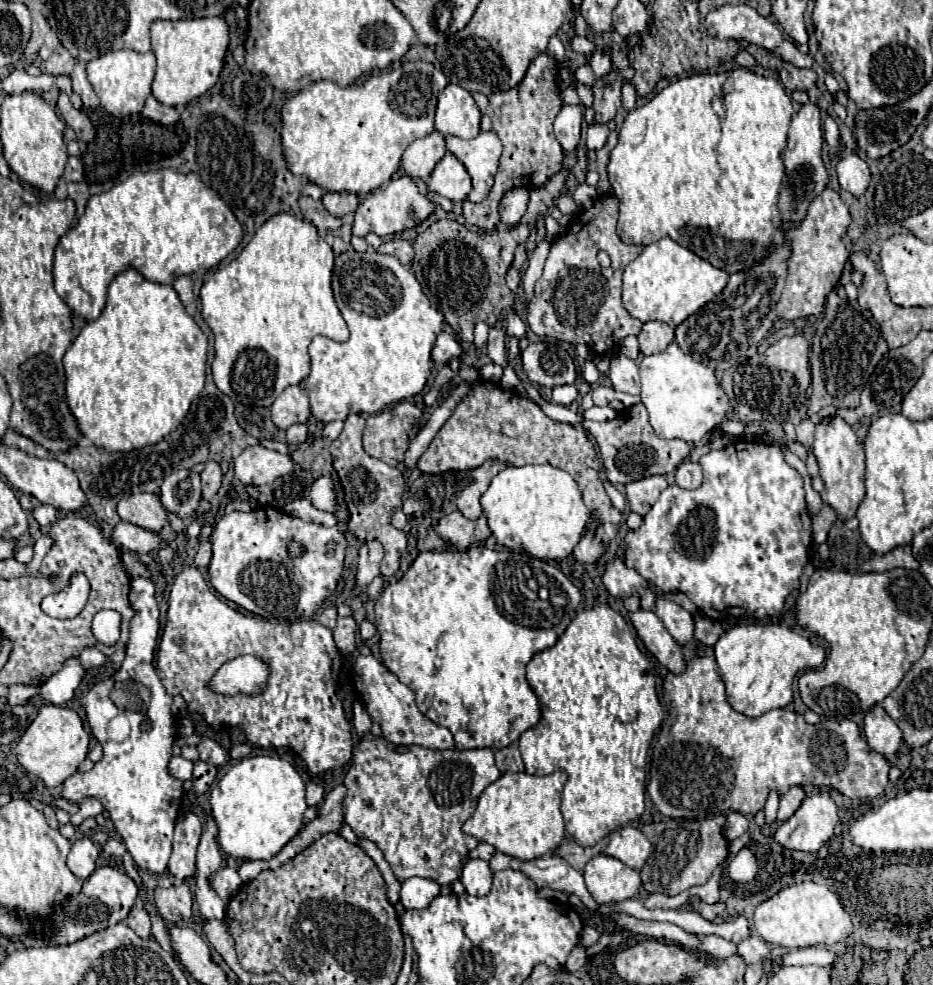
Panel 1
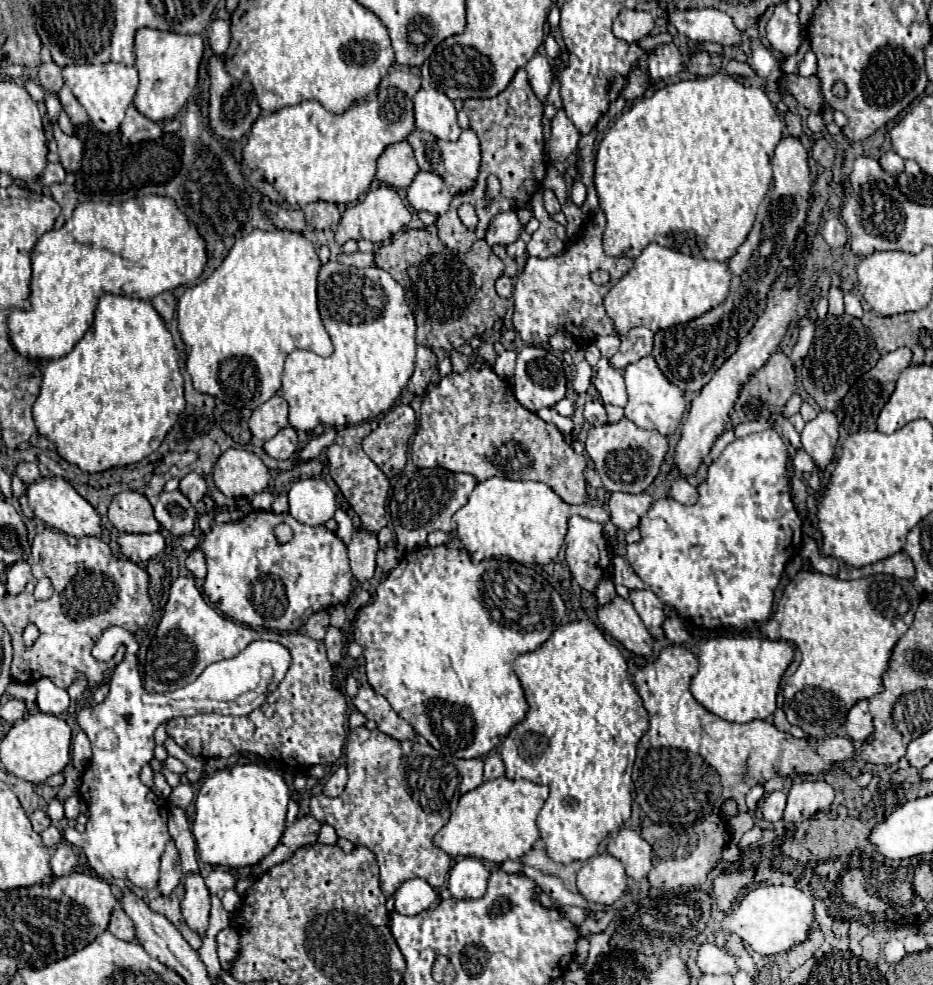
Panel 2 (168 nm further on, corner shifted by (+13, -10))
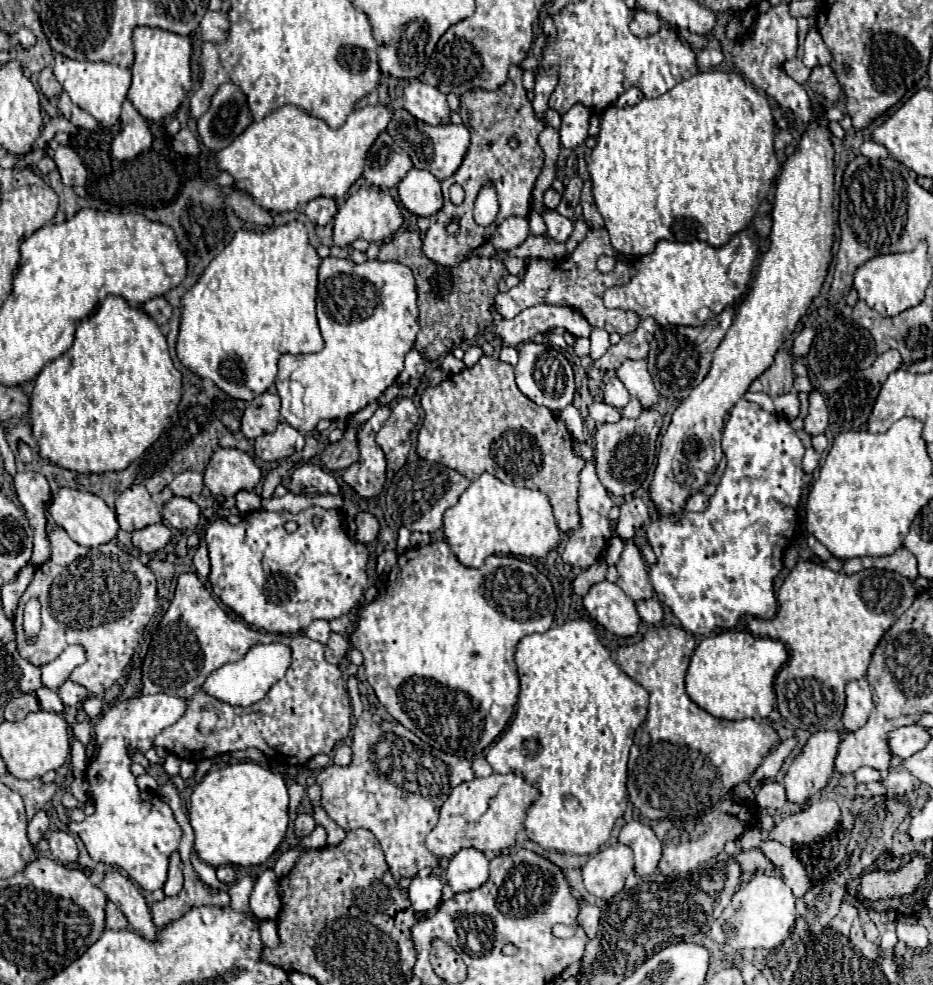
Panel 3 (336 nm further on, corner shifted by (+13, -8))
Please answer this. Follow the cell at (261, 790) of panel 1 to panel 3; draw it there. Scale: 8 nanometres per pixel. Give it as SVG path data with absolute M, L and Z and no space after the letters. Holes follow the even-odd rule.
M240 762L226 766L222 770L210 772L202 778L202 782L194 788L190 796L190 824L194 828L196 840L194 850L198 852L200 860L218 868L226 864L240 864L240 866L254 866L266 862L278 844L284 840L288 828L288 792L286 782L280 774L264 770L256 762Z

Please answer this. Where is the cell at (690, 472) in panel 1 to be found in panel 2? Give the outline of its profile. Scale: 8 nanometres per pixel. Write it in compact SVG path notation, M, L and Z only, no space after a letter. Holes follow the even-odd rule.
M676 478L672 480L670 484L670 492L668 496L672 496L676 502L680 504L696 504L696 498L698 498L698 492L692 484L688 484L686 478Z

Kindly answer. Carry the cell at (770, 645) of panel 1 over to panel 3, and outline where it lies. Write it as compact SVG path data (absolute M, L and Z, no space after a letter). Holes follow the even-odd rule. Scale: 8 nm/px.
M726 630L704 638L694 650L686 674L686 692L702 710L716 718L768 718L776 704L774 678L786 660L788 652L780 640L752 636L749 631Z

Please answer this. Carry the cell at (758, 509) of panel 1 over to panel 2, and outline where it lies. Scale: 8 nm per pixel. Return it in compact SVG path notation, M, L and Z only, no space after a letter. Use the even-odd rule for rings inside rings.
M766 430L766 432L760 432L760 434L748 434L744 438L736 438L732 444L728 444L724 448L724 452L708 466L708 474L706 474L706 480L698 486L698 502L692 504L692 506L684 506L680 502L676 502L674 498L660 498L652 504L652 508L640 518L640 524L638 524L638 530L640 530L640 542L636 544L630 544L626 548L626 560L628 564L634 568L634 572L650 586L650 590L664 602L664 604L670 604L682 618L688 618L692 620L696 626L702 626L702 628L728 628L728 626L734 626L733 629L737 631L743 631L747 628L748 622L762 622L766 620L770 614L772 614L772 604L774 604L774 588L778 586L780 578L782 578L782 572L784 572L784 566L786 562L798 554L800 550L800 544L803 540L802 519L799 516L796 508L794 508L794 502L792 502L792 496L790 496L790 476L788 476L788 470L786 470L786 462L790 460L788 452L786 452L786 446L784 446L784 440L774 432L774 430Z

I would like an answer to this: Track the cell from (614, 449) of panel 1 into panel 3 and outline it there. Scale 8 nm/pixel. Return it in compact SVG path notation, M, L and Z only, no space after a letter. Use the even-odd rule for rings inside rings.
M644 408L638 418L622 418L616 424L600 424L594 434L596 442L596 472L604 488L618 496L632 496L648 476L650 466L656 458L656 438L662 426L662 416L656 408Z

